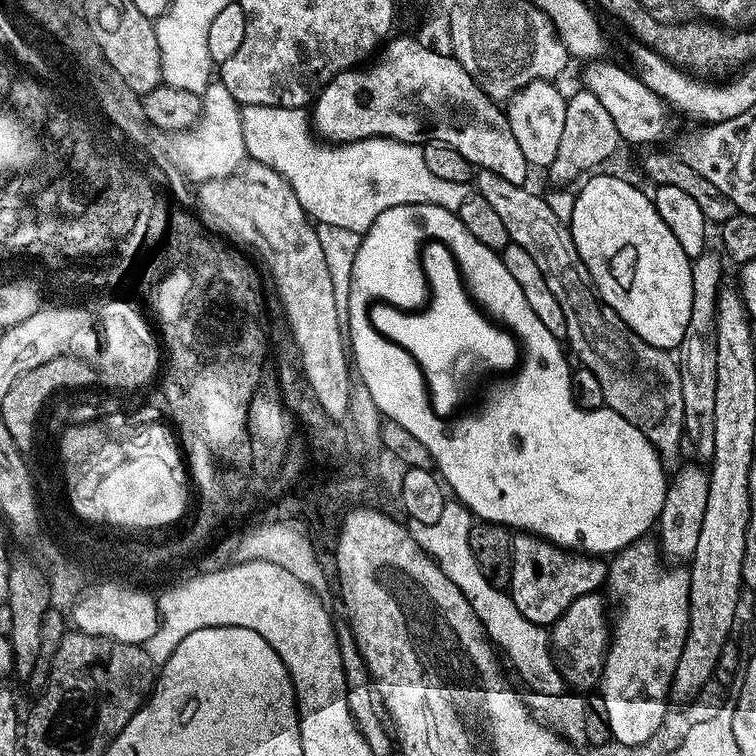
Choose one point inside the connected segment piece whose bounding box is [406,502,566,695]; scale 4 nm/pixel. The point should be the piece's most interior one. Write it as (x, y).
(528, 645)

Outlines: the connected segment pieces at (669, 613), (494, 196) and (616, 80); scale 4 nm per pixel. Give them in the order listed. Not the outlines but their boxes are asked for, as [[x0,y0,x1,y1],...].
[[602,538,690,746],[474,170,686,462],[583,58,669,146]]

